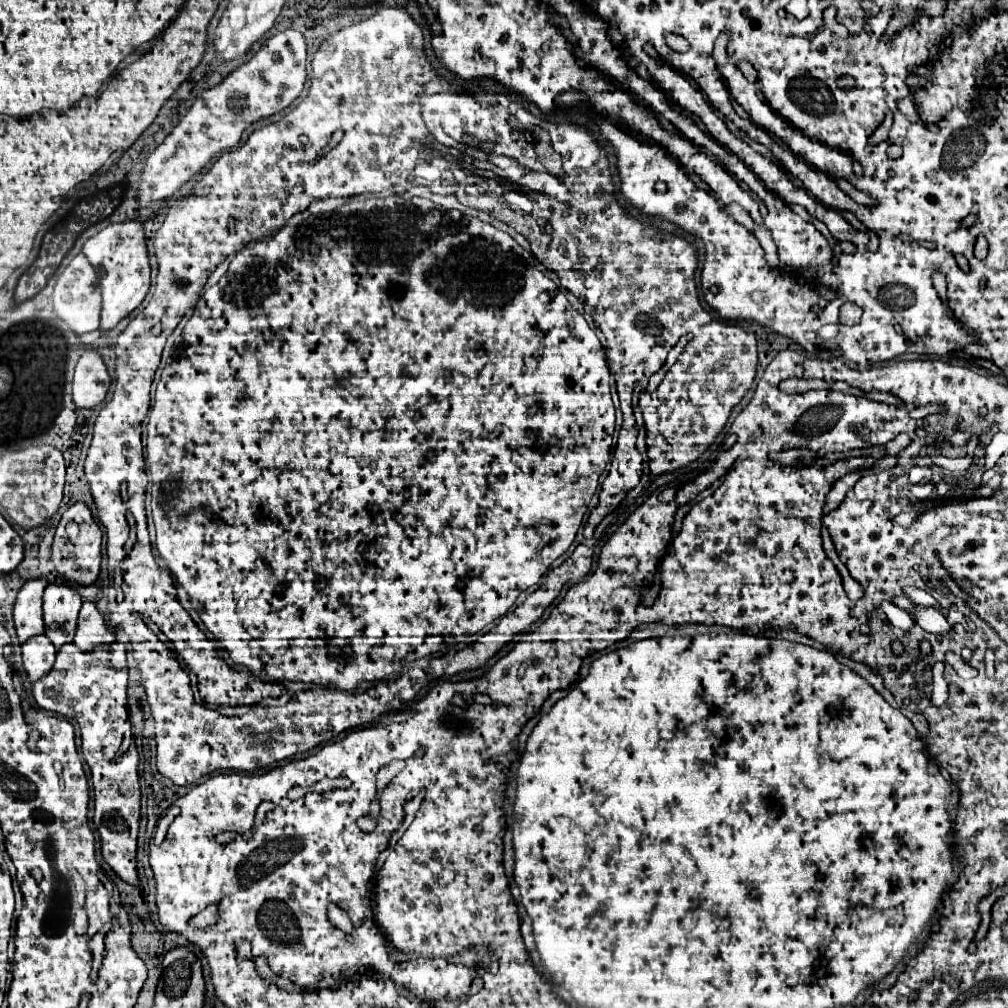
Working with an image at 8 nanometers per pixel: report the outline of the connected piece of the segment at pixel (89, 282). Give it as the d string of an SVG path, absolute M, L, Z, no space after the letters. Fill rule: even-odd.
M77 254L73 262L59 276L53 290L53 310L57 318L63 320L75 334L93 332L99 328L99 314L101 314L99 280L97 280L97 274L93 272L93 266L87 262L83 254Z

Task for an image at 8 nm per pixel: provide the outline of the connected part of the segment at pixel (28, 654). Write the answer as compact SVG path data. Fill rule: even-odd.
M35 636L21 644L21 658L23 666L27 670L27 676L31 682L41 680L41 676L49 674L49 668L53 668L55 660L55 648L47 640L47 636Z

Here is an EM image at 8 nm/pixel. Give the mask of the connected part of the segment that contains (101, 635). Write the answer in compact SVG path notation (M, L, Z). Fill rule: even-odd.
M83 602L73 644L77 644L77 648L81 650L89 650L111 640L113 640L113 634L107 630L101 612L95 608L93 602Z

